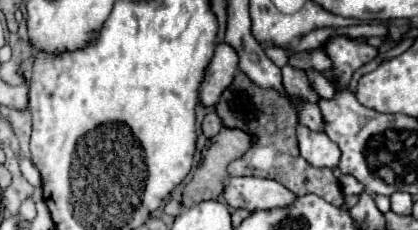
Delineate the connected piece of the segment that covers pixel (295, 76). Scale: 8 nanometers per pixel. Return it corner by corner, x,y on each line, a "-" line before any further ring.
290,65
282,67
282,85
290,97
298,99
298,103
318,103
318,93
312,89
304,71

